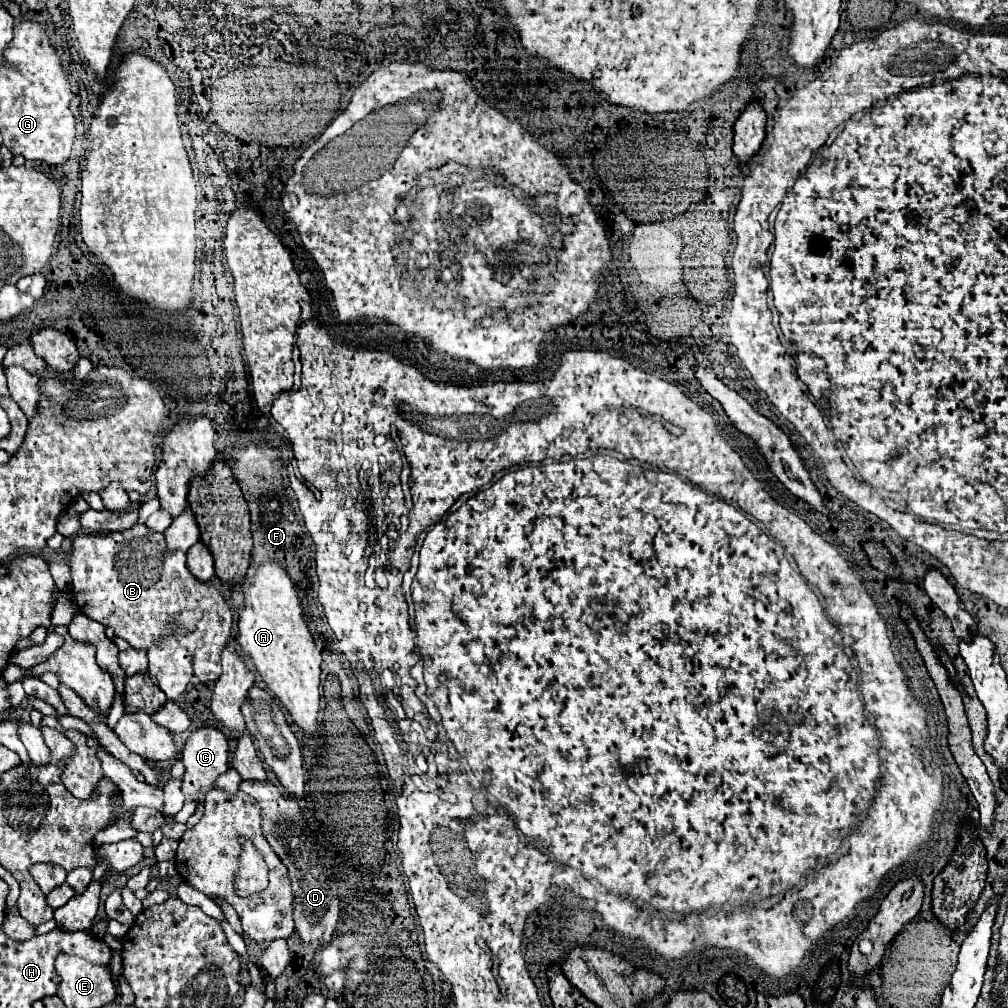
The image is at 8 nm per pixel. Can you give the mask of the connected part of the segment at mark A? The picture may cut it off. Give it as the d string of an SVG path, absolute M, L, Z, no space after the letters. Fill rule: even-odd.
M263 562L245 586L245 608L239 614L239 646L255 664L265 688L287 708L291 720L303 734L313 738L319 730L321 714L321 654L303 620L295 586L275 562Z

